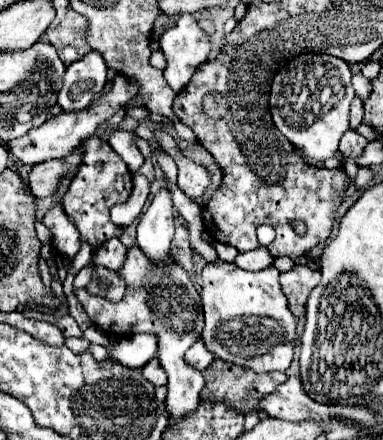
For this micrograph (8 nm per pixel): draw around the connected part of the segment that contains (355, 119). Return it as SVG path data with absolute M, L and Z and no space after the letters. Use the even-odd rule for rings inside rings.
M354 98L352 106L350 106L350 128L354 130L356 126L360 126L362 122L362 114L364 114L364 106L362 106L362 98Z

